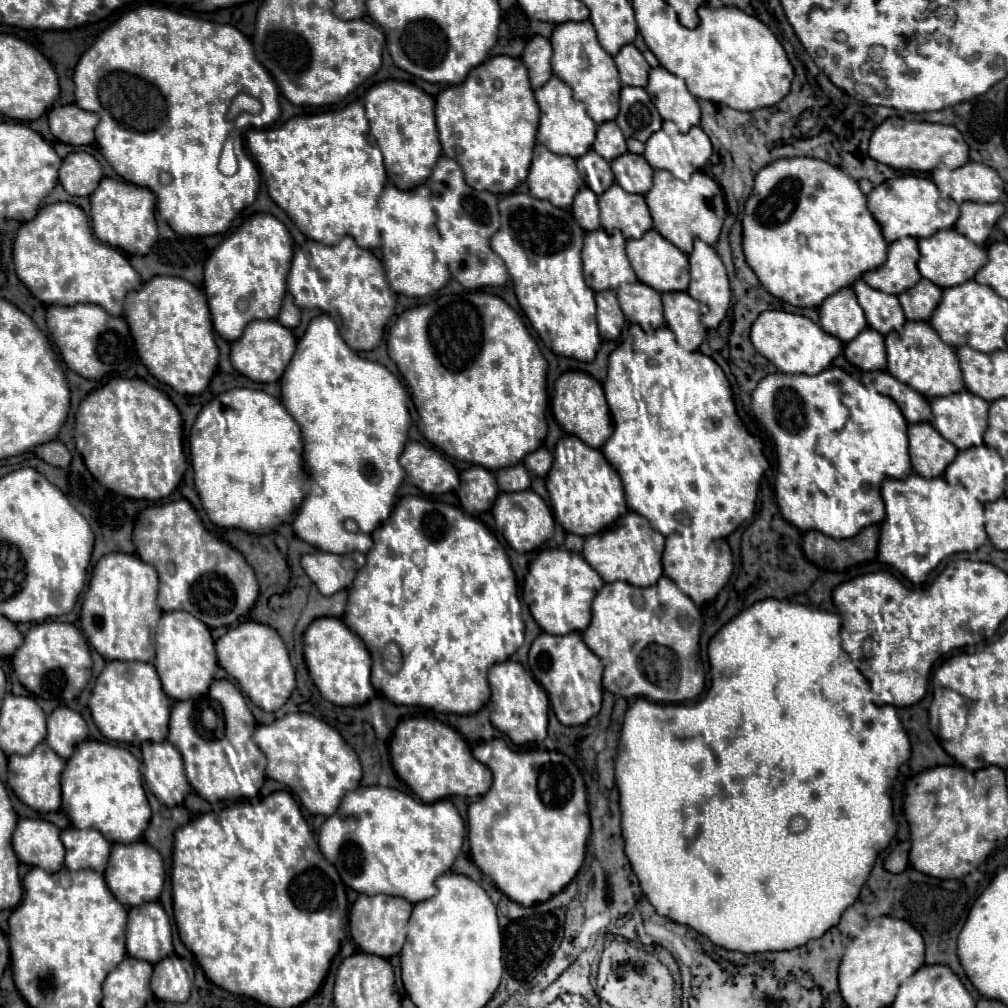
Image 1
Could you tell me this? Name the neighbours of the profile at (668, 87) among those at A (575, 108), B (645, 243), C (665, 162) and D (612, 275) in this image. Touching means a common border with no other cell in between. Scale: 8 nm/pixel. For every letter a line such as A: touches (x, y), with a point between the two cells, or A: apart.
A: apart
B: apart
C: touches (688, 130)
D: apart

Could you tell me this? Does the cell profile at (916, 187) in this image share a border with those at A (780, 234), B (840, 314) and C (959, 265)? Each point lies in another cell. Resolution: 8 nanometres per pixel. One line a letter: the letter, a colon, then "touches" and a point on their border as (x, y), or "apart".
A: touches (875, 220)
B: apart
C: touches (935, 232)

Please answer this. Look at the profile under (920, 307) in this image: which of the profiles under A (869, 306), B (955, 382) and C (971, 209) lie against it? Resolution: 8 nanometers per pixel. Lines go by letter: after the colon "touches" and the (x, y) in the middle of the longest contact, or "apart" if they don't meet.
A: touches (901, 308)
B: touches (917, 321)
C: apart

